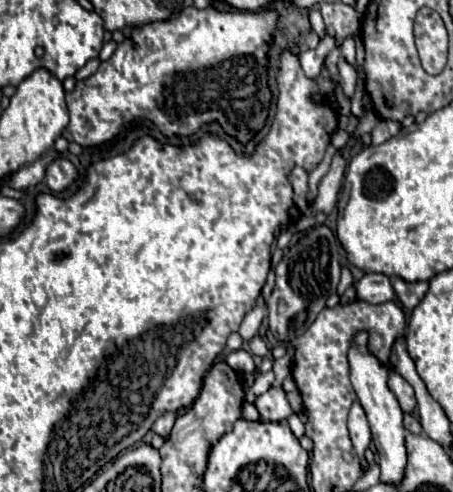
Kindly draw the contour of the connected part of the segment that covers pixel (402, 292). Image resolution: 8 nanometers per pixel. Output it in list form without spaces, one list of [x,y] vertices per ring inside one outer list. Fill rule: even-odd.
[[[393,277],[393,279],[391,279],[391,285],[393,285],[395,293],[397,293],[397,299],[399,299],[407,309],[413,309],[413,307],[419,303],[419,299],[417,299],[417,295],[415,295],[415,285],[413,285],[413,283],[407,283],[407,281],[403,281],[403,279]]]

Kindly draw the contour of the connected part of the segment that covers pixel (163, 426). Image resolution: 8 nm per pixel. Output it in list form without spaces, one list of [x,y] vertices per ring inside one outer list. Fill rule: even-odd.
[[[165,413],[165,415],[161,415],[161,417],[153,423],[153,433],[161,435],[163,439],[167,439],[169,433],[171,433],[171,429],[173,429],[173,425],[175,425],[175,413]]]

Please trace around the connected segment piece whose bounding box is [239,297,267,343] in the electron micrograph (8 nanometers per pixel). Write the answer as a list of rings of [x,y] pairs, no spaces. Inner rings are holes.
[[[259,297],[257,299],[257,307],[245,315],[245,319],[241,323],[241,329],[239,329],[239,335],[243,337],[245,343],[249,343],[257,335],[265,313],[267,313],[267,309],[265,309],[265,303],[263,303],[263,297]]]

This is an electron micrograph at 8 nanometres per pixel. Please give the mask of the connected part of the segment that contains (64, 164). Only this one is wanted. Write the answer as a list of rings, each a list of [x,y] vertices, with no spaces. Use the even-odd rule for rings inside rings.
[[[55,157],[45,169],[45,181],[51,187],[51,191],[63,191],[69,183],[75,181],[75,177],[77,177],[75,165],[63,157]]]

